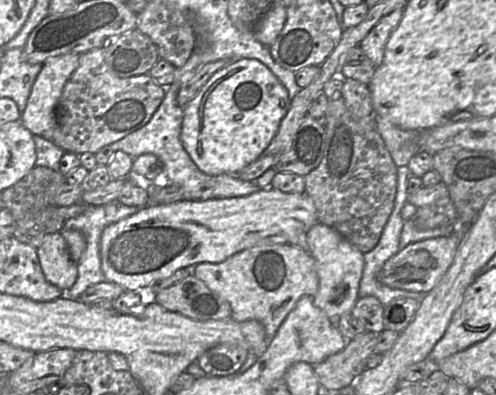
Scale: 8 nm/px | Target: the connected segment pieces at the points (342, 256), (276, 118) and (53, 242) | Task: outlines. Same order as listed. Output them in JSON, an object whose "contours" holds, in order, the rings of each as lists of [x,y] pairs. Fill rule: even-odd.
{"contours":[[[[315,224],[306,233],[309,253],[316,261],[319,289],[312,301],[322,309],[332,322],[351,312],[359,298],[359,286],[364,269],[364,254],[332,227]]],[[[235,61],[217,71],[183,108],[182,145],[205,174],[237,175],[268,147],[290,101],[288,90],[260,61]]],[[[60,232],[48,235],[37,248],[42,271],[51,284],[67,291],[78,276],[77,263],[68,252],[66,242]]]]}

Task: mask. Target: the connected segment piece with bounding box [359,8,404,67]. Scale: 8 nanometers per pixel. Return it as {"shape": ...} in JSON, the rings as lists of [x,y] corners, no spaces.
{"shape":[[[400,8],[381,18],[360,42],[360,48],[376,67],[381,65],[385,54],[386,43],[392,31],[400,23],[403,13],[404,9]]]}

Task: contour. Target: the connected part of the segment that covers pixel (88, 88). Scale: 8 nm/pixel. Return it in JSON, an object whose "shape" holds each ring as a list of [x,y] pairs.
{"shape":[[[102,48],[80,54],[79,65],[65,84],[55,110],[55,130],[52,142],[66,153],[95,154],[104,146],[111,145],[146,125],[165,95],[166,89],[157,84],[149,74],[129,78],[116,76],[109,68]]]}

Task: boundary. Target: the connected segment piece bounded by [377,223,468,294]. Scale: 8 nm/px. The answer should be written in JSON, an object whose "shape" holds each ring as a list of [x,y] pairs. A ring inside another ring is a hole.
{"shape":[[[458,223],[458,228],[449,236],[431,238],[407,245],[385,262],[377,275],[377,280],[390,288],[429,293],[451,266],[467,228],[468,226],[460,226]]]}

